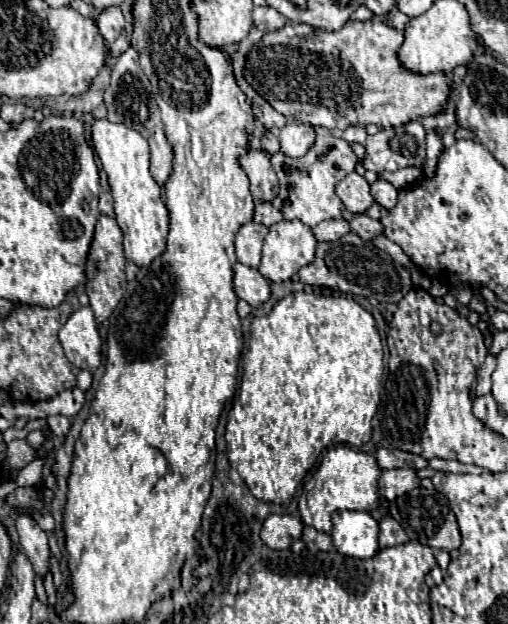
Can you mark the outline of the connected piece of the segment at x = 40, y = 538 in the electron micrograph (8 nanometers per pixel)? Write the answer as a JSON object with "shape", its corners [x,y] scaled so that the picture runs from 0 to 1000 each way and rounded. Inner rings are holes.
{"shape":[[[39,825],[31,835],[31,848],[39,857],[43,883],[55,889],[71,921],[91,925],[98,915],[98,877],[94,877],[94,857],[71,841],[71,835],[59,825]]]}

